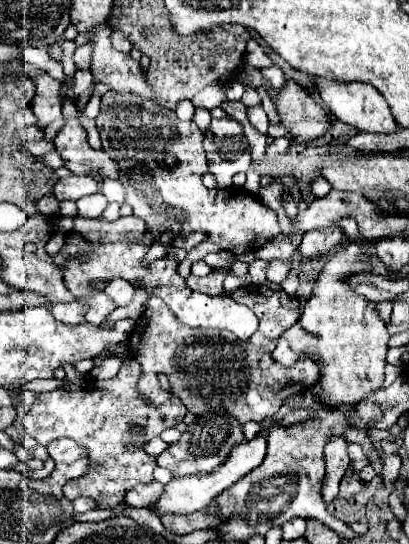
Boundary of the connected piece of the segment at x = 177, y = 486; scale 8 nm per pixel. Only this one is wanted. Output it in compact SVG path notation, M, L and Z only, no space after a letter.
M256 436L254 440L242 442L238 446L234 446L234 452L230 452L230 456L226 458L224 464L220 464L212 474L208 476L180 476L180 478L172 478L166 486L162 496L148 504L148 510L154 516L166 516L166 514L194 514L204 510L216 496L220 496L220 492L224 492L226 488L230 488L234 482L238 482L242 476L246 476L248 472L252 472L256 466L262 464L266 454L266 438L264 436Z

